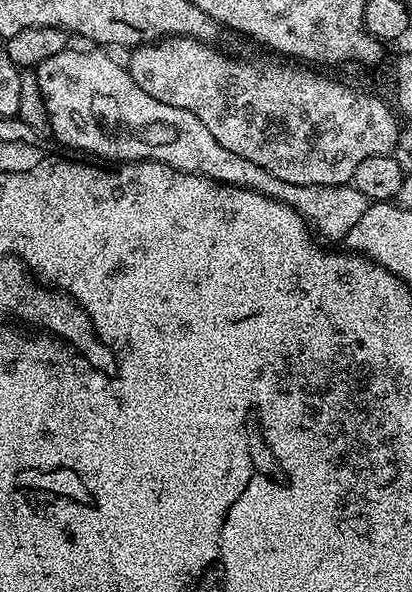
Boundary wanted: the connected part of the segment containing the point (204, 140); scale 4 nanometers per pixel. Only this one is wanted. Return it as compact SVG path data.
M67 47L36 66L36 84L47 105L49 132L55 133L64 144L83 149L86 152L83 154L110 163L159 161L185 173L198 173L201 177L223 181L225 185L251 189L292 207L319 238L327 237L330 241L341 242L345 239L348 231L360 223L360 215L368 211L371 201L353 184L284 183L264 171L264 167L256 167L256 163L248 163L248 159L232 155L232 151L220 147L220 143L212 139L212 131L208 131L208 127L204 127L192 111L184 111L184 107L168 107L168 103L152 99L148 91L140 91L140 87L136 87L130 78L129 68L122 66L121 69L106 54L109 52L98 52L102 53Z

